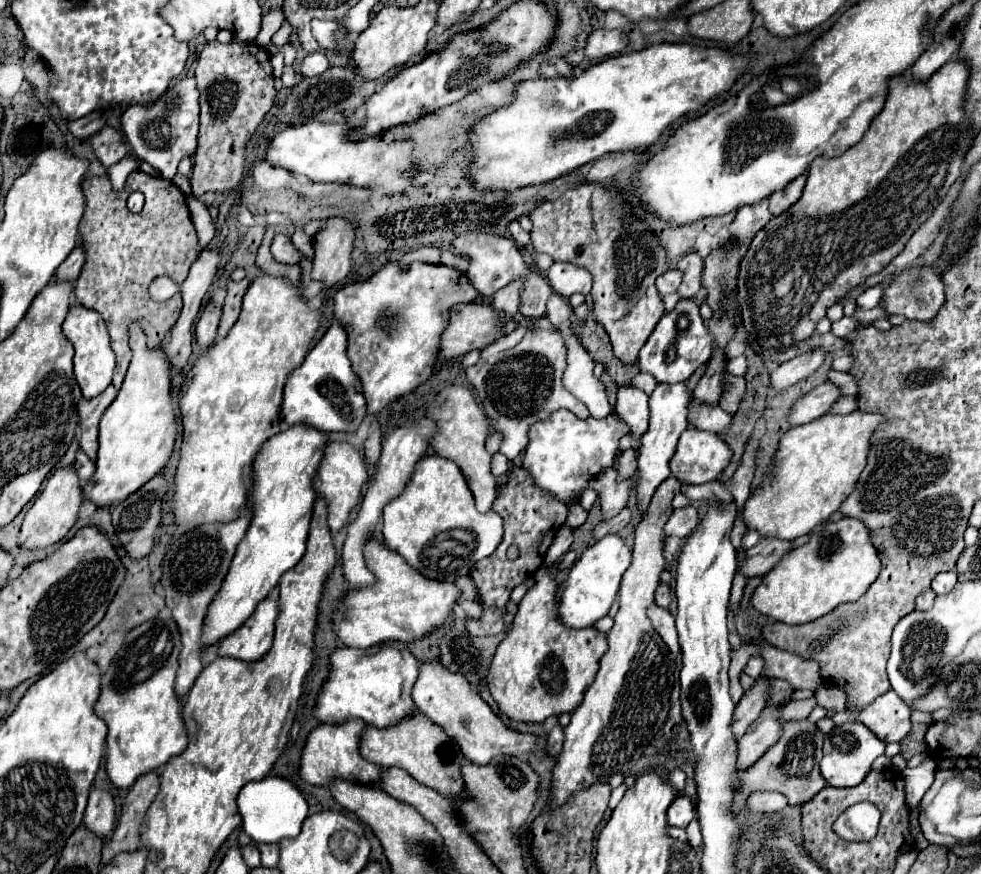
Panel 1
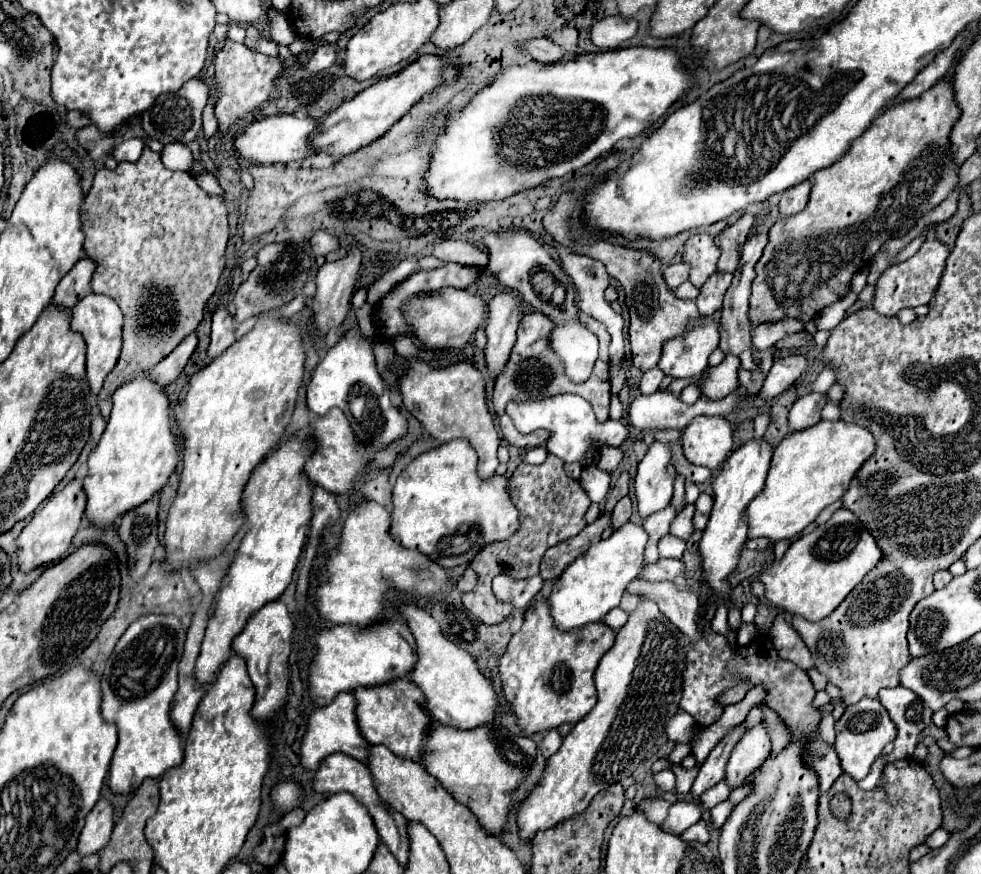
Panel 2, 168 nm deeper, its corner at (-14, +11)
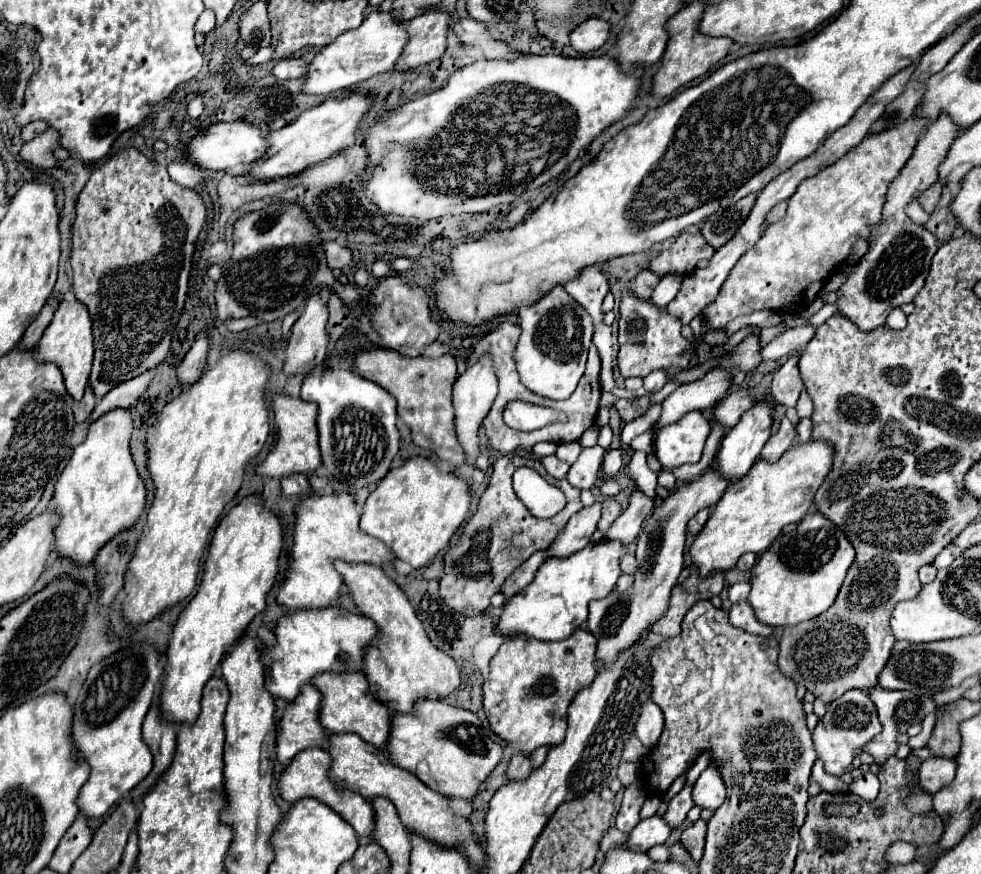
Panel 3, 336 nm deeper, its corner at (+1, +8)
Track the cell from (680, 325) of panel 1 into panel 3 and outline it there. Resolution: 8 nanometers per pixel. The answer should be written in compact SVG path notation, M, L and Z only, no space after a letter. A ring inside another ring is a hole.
M653 371L653 373L649 373L645 379L643 379L643 387L645 387L645 391L649 391L649 393L657 393L657 391L661 391L663 389L663 385L667 383L667 373L665 371Z

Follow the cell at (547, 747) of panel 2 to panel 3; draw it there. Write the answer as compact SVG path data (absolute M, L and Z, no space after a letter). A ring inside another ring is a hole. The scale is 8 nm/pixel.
M515 753L507 765L507 779L509 781L517 781L517 779L521 781L521 779L527 779L529 773L531 773L531 759L525 759L525 755Z

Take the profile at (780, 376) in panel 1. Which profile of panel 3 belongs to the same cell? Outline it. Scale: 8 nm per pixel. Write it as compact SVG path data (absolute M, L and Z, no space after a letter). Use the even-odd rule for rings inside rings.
M739 389L735 393L729 393L713 407L715 423L719 423L725 429L731 429L751 405L753 405L753 399L749 395L749 389Z

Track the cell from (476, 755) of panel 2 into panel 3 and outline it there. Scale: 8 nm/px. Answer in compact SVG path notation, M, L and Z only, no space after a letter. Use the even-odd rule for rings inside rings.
M417 699L413 713L393 713L385 755L401 769L413 771L429 789L473 801L481 781L501 761L503 749L481 727L475 713L443 701Z

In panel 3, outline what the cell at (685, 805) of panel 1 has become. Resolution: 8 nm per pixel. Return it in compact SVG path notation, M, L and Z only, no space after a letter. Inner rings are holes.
M649 817L649 819L643 819L639 821L633 831L629 833L629 839L627 839L627 849L629 851L649 851L651 847L655 845L661 845L665 843L665 839L669 837L671 829L669 825L663 821L663 817Z

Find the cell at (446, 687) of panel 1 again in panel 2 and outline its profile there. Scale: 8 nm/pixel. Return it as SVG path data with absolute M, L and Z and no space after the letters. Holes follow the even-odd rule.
M402 606L402 616L408 620L408 626L418 644L420 664L416 672L412 672L412 682L426 696L426 708L434 720L444 726L452 726L458 730L472 730L486 724L494 724L498 720L498 696L492 688L492 682L478 670L476 662L468 652L452 644L440 632L438 622L418 606Z

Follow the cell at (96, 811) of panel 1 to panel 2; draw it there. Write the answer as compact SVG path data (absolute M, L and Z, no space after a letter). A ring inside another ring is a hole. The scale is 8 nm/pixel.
M102 798L86 816L86 826L80 832L78 850L84 854L94 854L102 850L112 836L112 828L114 828L114 806L110 804L110 800Z

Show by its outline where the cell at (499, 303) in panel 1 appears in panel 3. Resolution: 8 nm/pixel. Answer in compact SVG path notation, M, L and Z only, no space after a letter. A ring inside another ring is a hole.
M481 357L475 365L471 365L453 385L453 405L455 405L455 429L457 429L457 439L467 455L465 463L469 467L475 467L475 461L479 457L479 427L481 421L487 417L487 413L491 411L491 405L497 397L497 377L493 375L493 363L489 357Z

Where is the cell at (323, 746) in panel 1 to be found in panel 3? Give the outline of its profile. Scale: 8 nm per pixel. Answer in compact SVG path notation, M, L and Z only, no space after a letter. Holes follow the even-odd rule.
M305 683L297 699L285 707L275 743L275 757L281 765L289 765L289 761L307 747L329 747L327 733L319 723L319 703L321 693L317 687Z

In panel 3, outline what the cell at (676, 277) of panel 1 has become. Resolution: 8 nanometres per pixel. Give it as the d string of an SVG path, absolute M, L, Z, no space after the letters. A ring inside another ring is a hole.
M645 269L645 271L641 271L633 281L631 281L631 285L629 285L629 289L633 291L633 295L635 297L639 297L639 299L649 299L651 297L651 293L653 293L653 289L655 289L655 285L659 283L659 275L653 275L649 269Z

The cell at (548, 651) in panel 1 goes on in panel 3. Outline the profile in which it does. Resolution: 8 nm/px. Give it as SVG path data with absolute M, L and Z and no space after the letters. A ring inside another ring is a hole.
M577 629L571 637L563 641L535 641L529 637L509 637L501 643L499 651L489 663L489 677L483 683L483 711L491 723L495 735L499 735L507 743L517 743L523 755L531 755L539 747L553 747L559 745L567 731L567 707L573 697L589 687L597 675L595 663L595 647L597 641L589 631Z

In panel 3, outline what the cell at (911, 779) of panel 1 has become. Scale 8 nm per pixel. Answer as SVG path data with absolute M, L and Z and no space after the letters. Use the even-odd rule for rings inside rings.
M931 757L925 759L919 767L919 787L927 793L937 793L941 787L949 785L955 777L957 763L945 757Z

